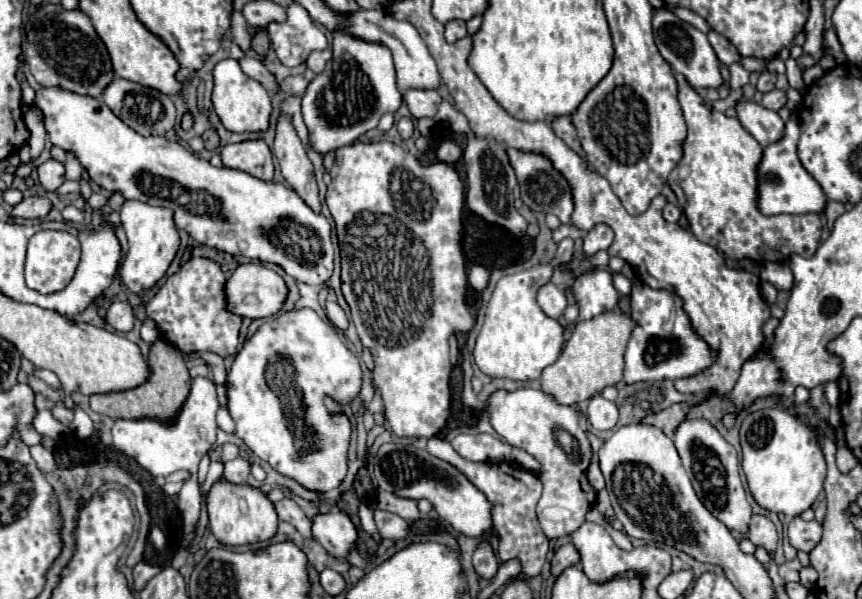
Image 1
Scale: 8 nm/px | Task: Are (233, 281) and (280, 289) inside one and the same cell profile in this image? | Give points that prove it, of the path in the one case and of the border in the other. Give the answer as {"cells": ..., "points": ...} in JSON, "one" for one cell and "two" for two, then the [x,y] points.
{"cells":"one","points":[[240,277]]}

